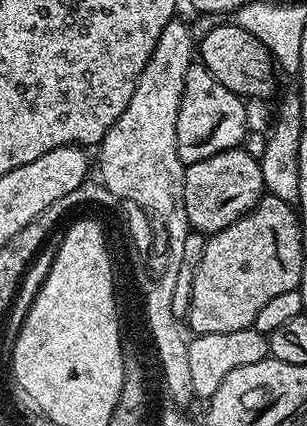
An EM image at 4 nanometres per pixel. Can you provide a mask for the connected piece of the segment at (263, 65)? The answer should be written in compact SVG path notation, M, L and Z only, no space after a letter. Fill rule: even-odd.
M223 24L214 27L205 38L198 41L198 57L210 75L230 91L245 99L268 97L276 85L278 69L267 47L242 27Z

